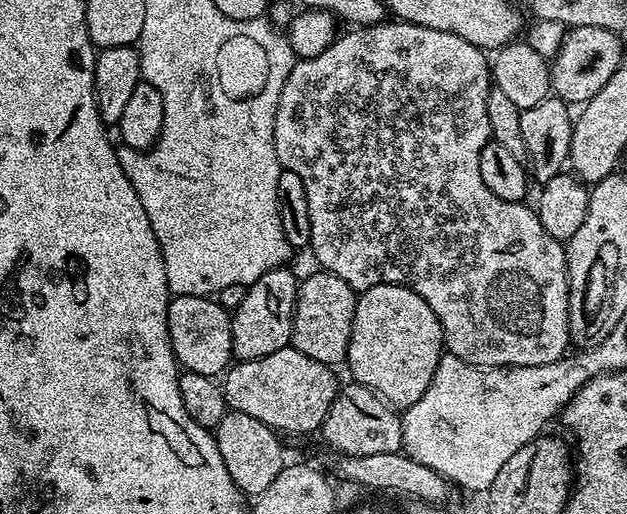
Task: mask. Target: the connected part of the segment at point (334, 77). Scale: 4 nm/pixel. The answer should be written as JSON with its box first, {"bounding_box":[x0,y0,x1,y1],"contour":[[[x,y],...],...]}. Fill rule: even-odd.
{"bounding_box":[274,23,570,367],"contour":[[[413,23],[395,25],[396,27],[388,26],[377,25],[375,27],[358,27],[346,30],[348,32],[345,35],[343,32],[330,46],[322,49],[322,53],[318,53],[318,57],[310,57],[309,59],[297,58],[296,64],[290,69],[290,77],[286,77],[286,81],[282,85],[282,97],[278,97],[278,113],[274,117],[274,149],[281,168],[290,173],[298,173],[298,177],[302,177],[302,185],[306,185],[306,202],[310,204],[310,233],[312,234],[310,251],[316,254],[316,259],[320,262],[317,264],[323,270],[330,272],[332,275],[342,277],[342,281],[346,281],[346,285],[350,285],[353,291],[357,293],[383,283],[402,285],[403,287],[409,287],[414,293],[418,293],[418,297],[422,297],[422,301],[426,301],[426,305],[430,305],[430,309],[434,309],[434,313],[442,325],[447,354],[466,361],[471,367],[525,367],[526,365],[550,365],[551,363],[556,363],[559,359],[565,358],[566,352],[569,350],[567,347],[570,347],[568,338],[568,266],[566,265],[565,244],[561,240],[550,237],[550,233],[546,233],[546,229],[542,229],[542,221],[537,217],[535,210],[531,206],[524,207],[525,204],[523,202],[511,203],[510,201],[502,201],[502,197],[494,197],[494,193],[490,193],[490,189],[486,189],[486,184],[482,182],[482,173],[476,164],[478,148],[481,146],[482,141],[491,140],[492,137],[490,133],[490,117],[486,117],[486,101],[494,86],[489,60],[487,58],[420,59],[421,28],[415,27]]]}

